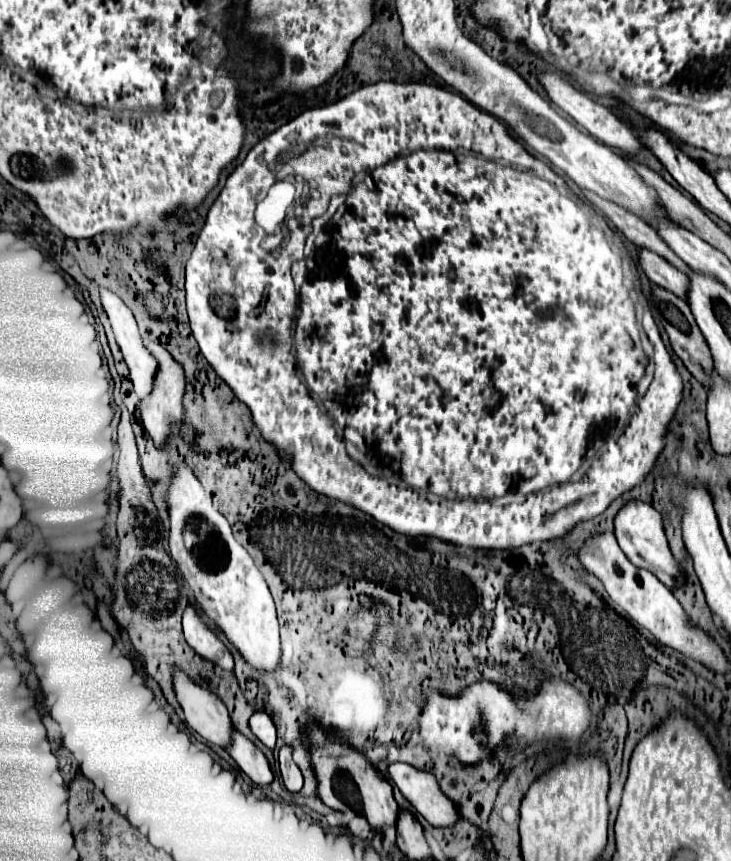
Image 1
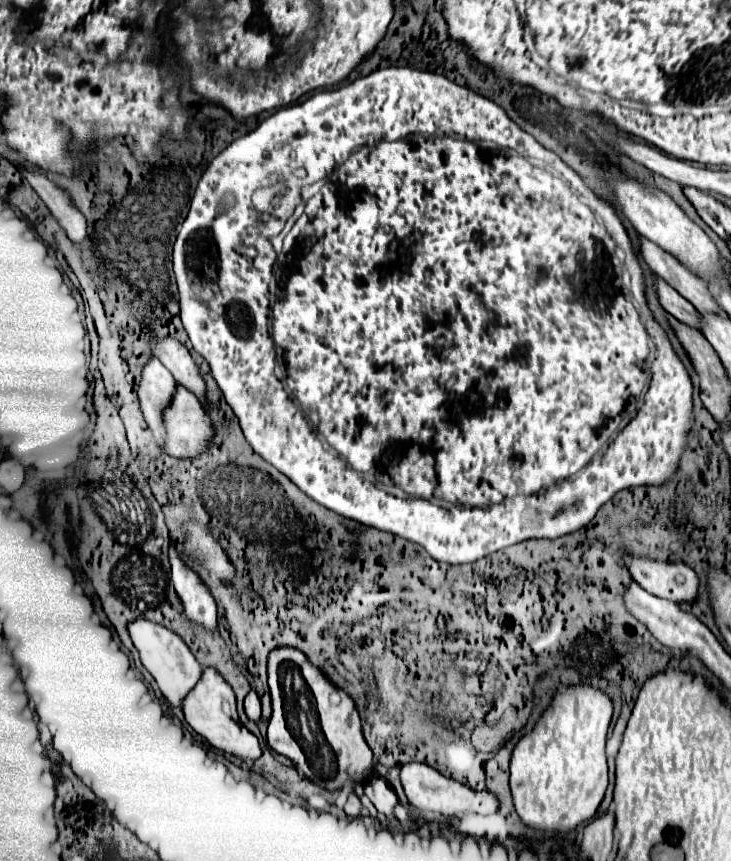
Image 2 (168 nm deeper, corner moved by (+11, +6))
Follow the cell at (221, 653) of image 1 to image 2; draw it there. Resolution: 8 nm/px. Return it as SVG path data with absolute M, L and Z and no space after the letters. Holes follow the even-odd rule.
M170 540L170 566L172 566L172 584L184 604L184 614L188 620L202 624L208 630L216 628L216 600L210 590L204 586L200 576L186 566L174 542Z

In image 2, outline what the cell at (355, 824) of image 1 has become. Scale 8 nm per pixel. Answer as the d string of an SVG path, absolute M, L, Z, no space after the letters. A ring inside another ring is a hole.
M350 794L348 796L348 802L346 802L346 806L344 806L344 812L348 814L348 816L352 816L352 818L356 818L356 816L362 816L362 810L364 810L364 804L362 804L362 800L358 798L358 794Z

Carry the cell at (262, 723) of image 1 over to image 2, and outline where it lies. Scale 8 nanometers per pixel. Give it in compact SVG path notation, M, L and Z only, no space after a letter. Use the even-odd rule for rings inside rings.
M250 690L248 696L244 698L244 708L246 708L246 714L250 720L254 720L254 722L260 720L260 698L254 690Z

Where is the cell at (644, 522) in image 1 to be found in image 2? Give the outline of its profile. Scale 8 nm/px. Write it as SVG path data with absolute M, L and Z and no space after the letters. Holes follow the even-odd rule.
M624 556L624 560L632 578L652 596L672 600L674 604L682 602L690 604L698 598L700 578L690 566L682 562L672 564L672 562L646 560L640 556Z

